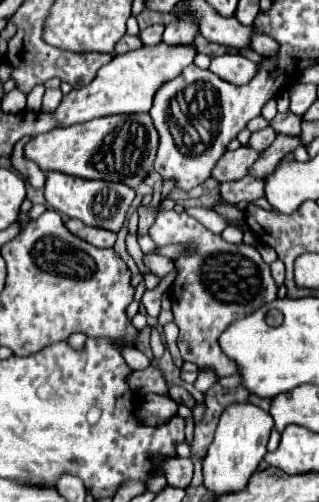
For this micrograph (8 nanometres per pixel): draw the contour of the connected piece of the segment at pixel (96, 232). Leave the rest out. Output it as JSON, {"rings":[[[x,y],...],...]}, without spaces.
{"rings":[[[67,220],[65,226],[75,236],[79,236],[79,238],[83,238],[89,244],[99,246],[99,248],[111,248],[115,244],[115,240],[117,240],[117,234],[115,232],[105,232],[101,228],[89,228],[89,226],[81,224],[81,220]]]}

